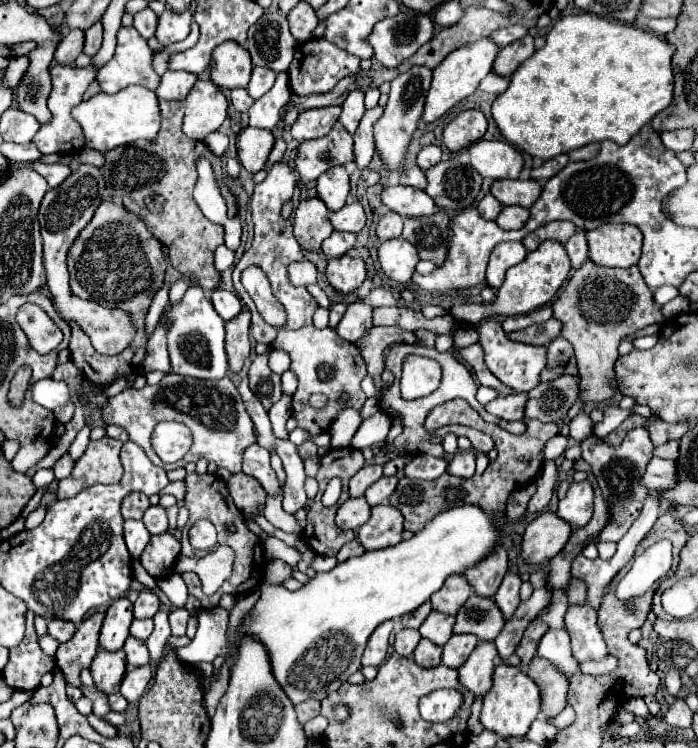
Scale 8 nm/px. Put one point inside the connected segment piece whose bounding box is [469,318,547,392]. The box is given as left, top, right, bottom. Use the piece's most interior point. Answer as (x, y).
(518, 365)

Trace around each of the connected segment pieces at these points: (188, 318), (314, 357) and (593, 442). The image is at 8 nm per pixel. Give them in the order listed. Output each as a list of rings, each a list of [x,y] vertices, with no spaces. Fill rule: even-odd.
[[[191,284],[181,302],[169,304],[167,324],[167,350],[171,358],[171,370],[175,374],[199,380],[223,378],[227,374],[229,366],[225,354],[225,324],[201,286]]]
[[[313,324],[295,332],[287,332],[281,330],[281,334],[275,338],[275,342],[271,344],[275,350],[285,350],[291,356],[291,370],[297,374],[299,378],[299,386],[297,392],[293,394],[293,420],[297,422],[299,428],[303,428],[309,438],[297,448],[299,456],[303,460],[311,458],[317,454],[317,446],[313,442],[313,438],[321,432],[329,430],[329,424],[335,420],[335,416],[343,410],[343,408],[355,408],[361,410],[363,402],[365,402],[365,394],[361,390],[361,380],[367,376],[367,368],[365,362],[357,350],[355,344],[345,342],[337,336],[335,330],[327,328],[315,328]],[[347,392],[349,398],[347,400],[339,400],[339,394]],[[311,394],[325,394],[329,398],[329,406],[323,410],[313,410],[309,406],[309,396]]]
[[[635,428],[631,430],[623,444],[619,448],[607,446],[601,438],[591,436],[585,442],[581,442],[581,450],[583,450],[583,460],[589,462],[593,466],[593,472],[599,480],[599,488],[601,494],[605,496],[605,500],[609,502],[609,522],[603,526],[603,530],[599,532],[597,540],[599,542],[619,542],[625,532],[631,528],[631,524],[637,520],[637,516],[641,514],[643,502],[647,498],[647,488],[643,486],[641,478],[645,474],[645,468],[649,464],[649,460],[653,458],[653,442],[649,436],[647,428]]]

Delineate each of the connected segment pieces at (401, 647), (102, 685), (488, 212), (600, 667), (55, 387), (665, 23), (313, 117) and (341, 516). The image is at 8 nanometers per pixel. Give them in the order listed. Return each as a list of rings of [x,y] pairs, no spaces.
[[[403,628],[403,630],[397,632],[393,648],[395,648],[395,652],[397,652],[399,656],[411,658],[411,656],[413,656],[413,650],[415,650],[417,644],[419,644],[419,640],[421,640],[419,630],[411,630],[411,628],[407,630],[407,628]]]
[[[99,648],[91,664],[91,676],[95,686],[105,694],[113,694],[119,690],[123,674],[125,674],[125,652],[123,650],[107,652]]]
[[[487,194],[487,196],[477,204],[477,210],[479,210],[481,218],[485,218],[485,220],[495,220],[495,218],[499,216],[499,212],[503,210],[503,206],[501,206],[491,194]]]
[[[607,656],[605,660],[599,660],[599,662],[583,662],[581,664],[583,674],[611,674],[615,668],[617,668],[615,656]]]
[[[51,378],[39,380],[37,384],[33,384],[31,388],[31,398],[35,404],[47,408],[47,410],[55,410],[67,402],[71,402],[71,390],[67,388],[65,382],[55,382]]]
[[[665,18],[665,20],[651,20],[649,24],[647,24],[647,28],[655,34],[657,32],[657,36],[663,36],[663,34],[667,34],[667,32],[671,32],[673,28],[675,28],[675,18]]]
[[[341,106],[305,110],[293,122],[291,136],[297,142],[305,142],[309,138],[323,138],[335,126],[339,114],[341,114]]]
[[[349,498],[347,502],[343,502],[337,510],[335,516],[335,524],[341,530],[355,530],[359,526],[363,526],[371,516],[371,506],[367,504],[367,500],[361,498]]]

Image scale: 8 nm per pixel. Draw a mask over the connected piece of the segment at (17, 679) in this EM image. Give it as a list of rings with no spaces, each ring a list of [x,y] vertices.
[[[33,612],[25,614],[27,618],[27,632],[19,646],[9,650],[9,662],[1,672],[7,686],[17,690],[31,690],[39,686],[39,680],[45,672],[51,672],[55,666],[55,658],[49,658],[37,642],[37,632],[33,626]]]

